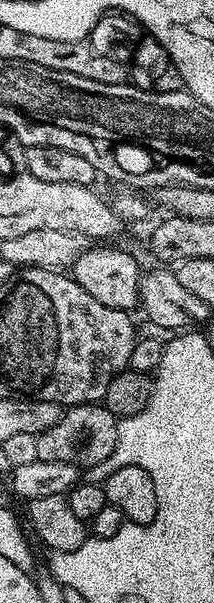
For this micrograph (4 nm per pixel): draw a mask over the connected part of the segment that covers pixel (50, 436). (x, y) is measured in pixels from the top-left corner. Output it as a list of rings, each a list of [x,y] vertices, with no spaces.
[[[102,402],[82,403],[64,410],[63,415],[49,429],[35,436],[37,457],[41,461],[63,461],[80,469],[103,467],[117,445],[119,419]]]

